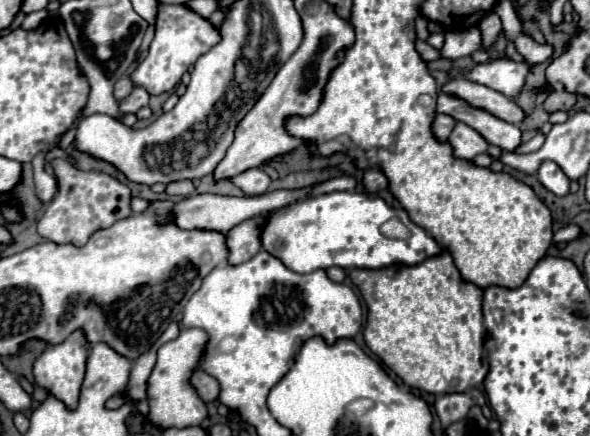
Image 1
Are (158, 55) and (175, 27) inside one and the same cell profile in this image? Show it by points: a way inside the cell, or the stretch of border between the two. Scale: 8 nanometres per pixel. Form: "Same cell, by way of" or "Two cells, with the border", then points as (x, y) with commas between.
Same cell, by way of (172, 42)

